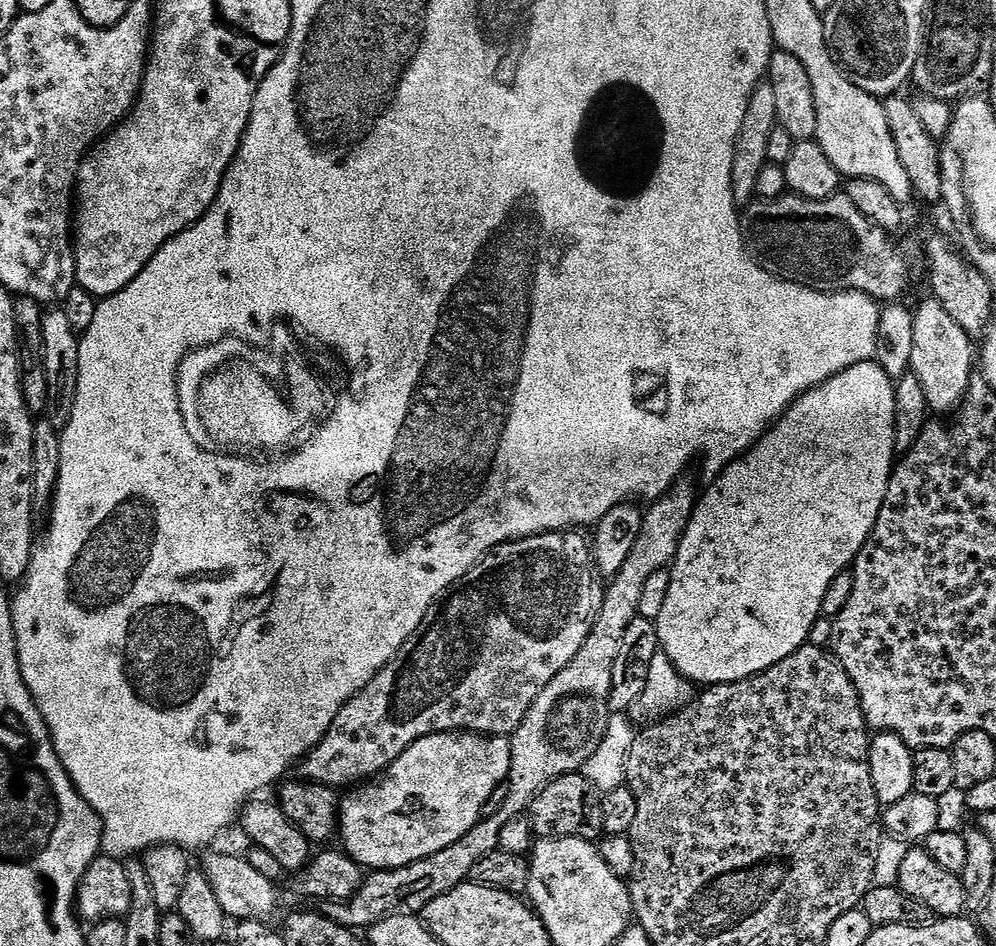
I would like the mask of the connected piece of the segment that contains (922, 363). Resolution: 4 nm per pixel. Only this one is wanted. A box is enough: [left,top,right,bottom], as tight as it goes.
[910,298,974,413]

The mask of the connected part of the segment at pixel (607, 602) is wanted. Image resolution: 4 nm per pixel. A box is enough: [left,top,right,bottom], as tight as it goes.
[323,483,698,930]

